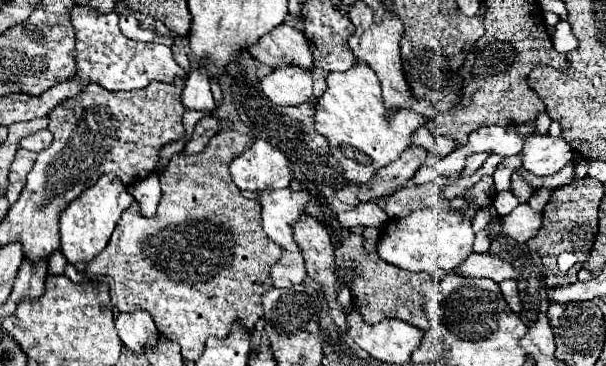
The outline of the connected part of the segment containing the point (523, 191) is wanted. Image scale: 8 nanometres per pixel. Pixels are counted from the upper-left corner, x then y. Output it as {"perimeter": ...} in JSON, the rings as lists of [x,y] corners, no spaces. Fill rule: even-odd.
{"perimeter":[[[514,172],[514,174],[512,174],[512,192],[514,192],[514,196],[516,196],[520,202],[528,202],[528,198],[534,194],[534,188],[528,186],[528,184],[520,178],[518,172]]]}

